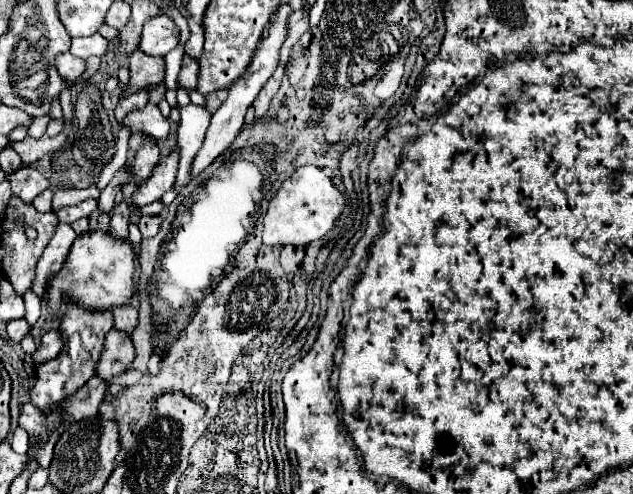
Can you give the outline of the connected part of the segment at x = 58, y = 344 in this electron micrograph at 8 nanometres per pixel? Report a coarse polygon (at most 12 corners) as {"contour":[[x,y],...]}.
{"contour":[[49,330],[37,352],[35,362],[57,358],[65,346],[61,330]]}

